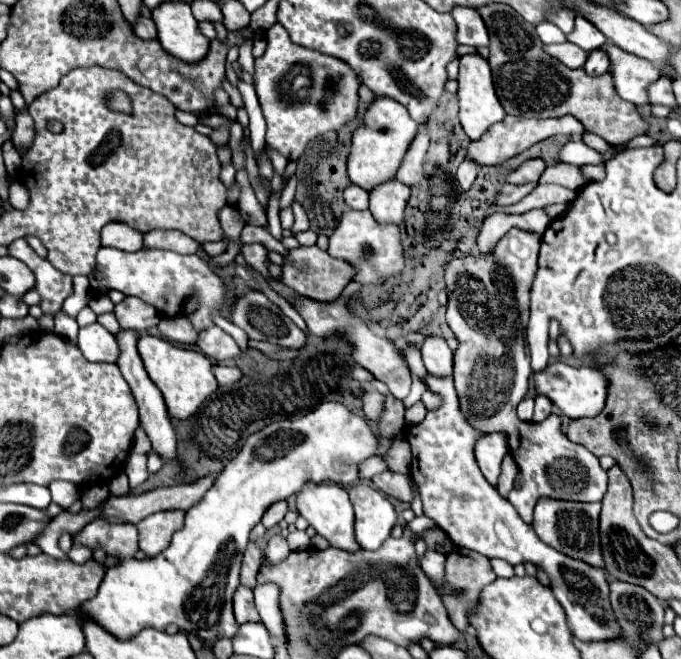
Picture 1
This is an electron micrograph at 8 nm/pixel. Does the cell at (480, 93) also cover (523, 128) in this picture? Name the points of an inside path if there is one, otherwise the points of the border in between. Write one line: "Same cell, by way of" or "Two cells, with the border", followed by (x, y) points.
Two cells, with the border (471, 140), (477, 140), (477, 138), (482, 137), (482, 135), (492, 125), (498, 124), (500, 121), (503, 121), (504, 117), (507, 114)

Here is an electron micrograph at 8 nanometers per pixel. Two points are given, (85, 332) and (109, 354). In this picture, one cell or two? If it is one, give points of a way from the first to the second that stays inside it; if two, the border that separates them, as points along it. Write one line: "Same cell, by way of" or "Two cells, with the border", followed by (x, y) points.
Same cell, by way of (94, 348)

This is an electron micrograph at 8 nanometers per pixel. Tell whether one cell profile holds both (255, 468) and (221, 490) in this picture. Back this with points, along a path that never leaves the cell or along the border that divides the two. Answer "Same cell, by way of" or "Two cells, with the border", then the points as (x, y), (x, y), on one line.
Same cell, by way of (238, 477)

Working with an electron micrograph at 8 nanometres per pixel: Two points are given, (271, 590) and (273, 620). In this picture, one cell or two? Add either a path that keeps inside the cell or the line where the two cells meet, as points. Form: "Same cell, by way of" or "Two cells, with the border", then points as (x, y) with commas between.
Same cell, by way of (269, 605)

